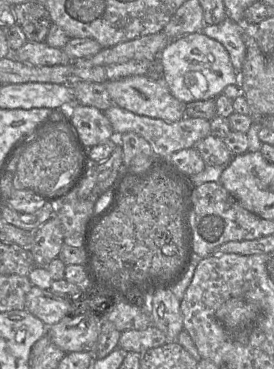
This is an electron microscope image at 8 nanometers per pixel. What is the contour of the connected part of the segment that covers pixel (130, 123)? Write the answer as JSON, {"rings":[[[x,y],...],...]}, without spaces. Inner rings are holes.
{"rings":[[[115,104],[103,112],[116,137],[127,132],[136,133],[149,143],[156,157],[168,157],[177,151],[194,148],[200,140],[211,134],[210,121],[202,118],[184,117],[179,121],[164,121],[132,113]]]}

